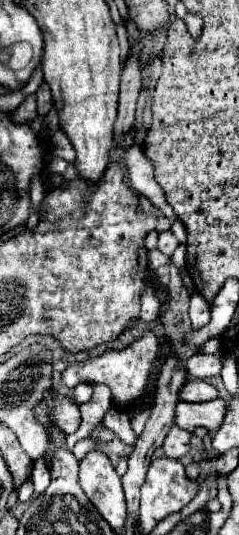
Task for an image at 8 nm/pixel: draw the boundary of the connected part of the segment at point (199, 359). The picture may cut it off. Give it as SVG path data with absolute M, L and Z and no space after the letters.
M194 354L187 362L187 372L194 378L210 378L220 374L222 362L216 356L206 354Z

